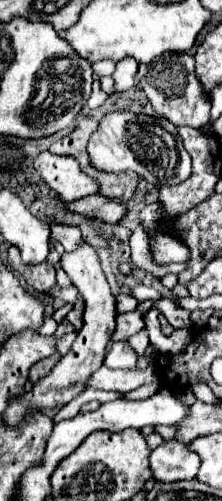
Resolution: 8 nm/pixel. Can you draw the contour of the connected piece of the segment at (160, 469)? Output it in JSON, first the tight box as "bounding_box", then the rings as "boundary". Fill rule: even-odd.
{"bounding_box":[149,441,199,483],"boundary":[[[165,441],[149,457],[151,473],[155,481],[171,483],[193,479],[199,471],[199,457],[187,453],[187,445],[179,445],[177,441]]]}

